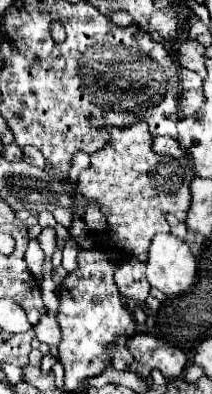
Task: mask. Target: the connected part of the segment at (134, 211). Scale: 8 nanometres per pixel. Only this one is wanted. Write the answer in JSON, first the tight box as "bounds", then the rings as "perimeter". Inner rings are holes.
{"bounds":[77,121,195,257],"perimeter":[[[143,121],[123,129],[111,127],[111,139],[101,151],[91,155],[91,167],[81,171],[77,179],[79,193],[87,201],[101,203],[115,239],[119,239],[133,257],[147,253],[155,233],[169,233],[169,225],[165,221],[167,213],[185,221],[191,205],[189,185],[195,175],[189,169],[187,159],[157,155],[151,149],[151,143],[153,137]]]}

